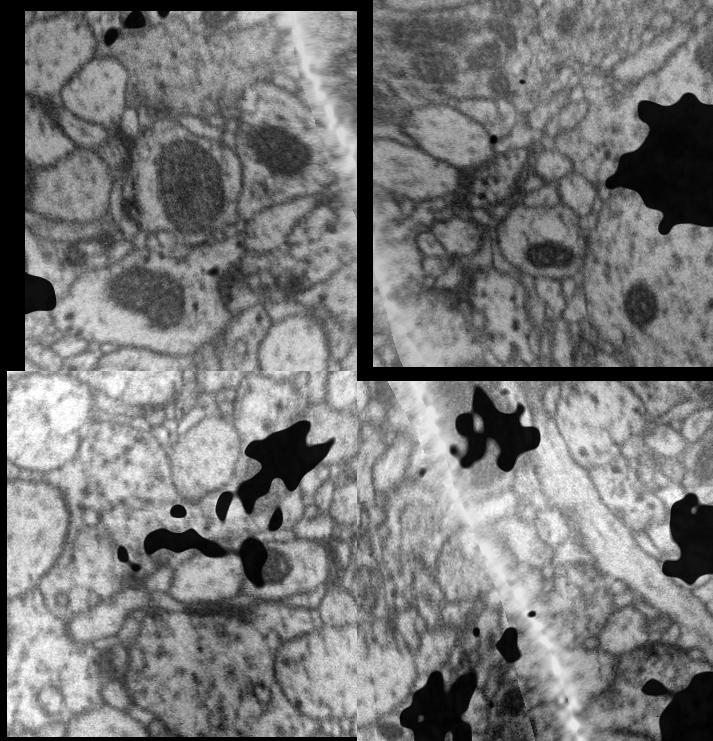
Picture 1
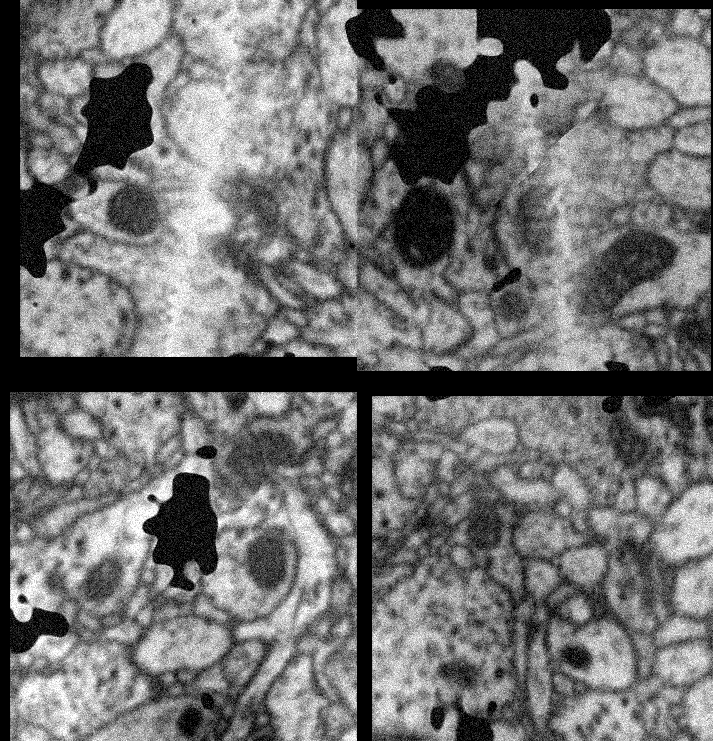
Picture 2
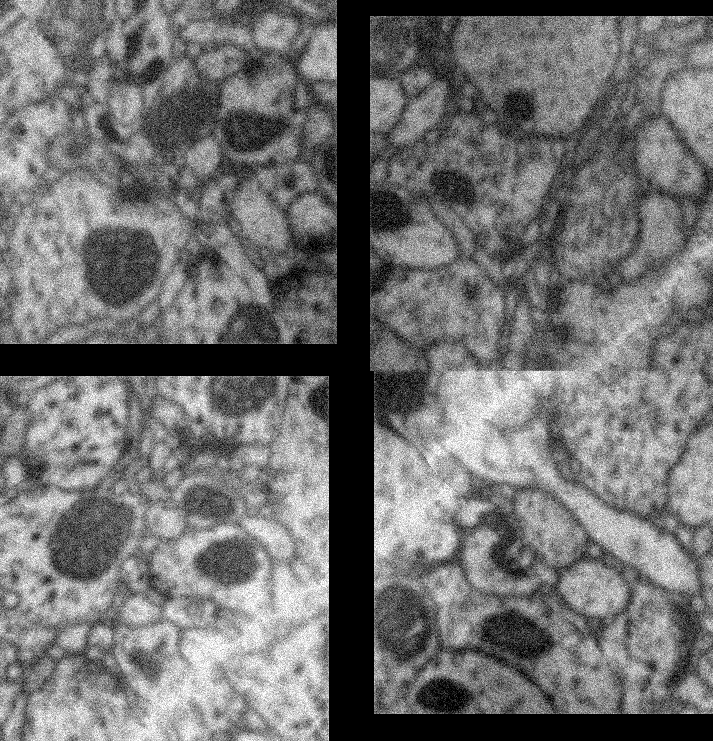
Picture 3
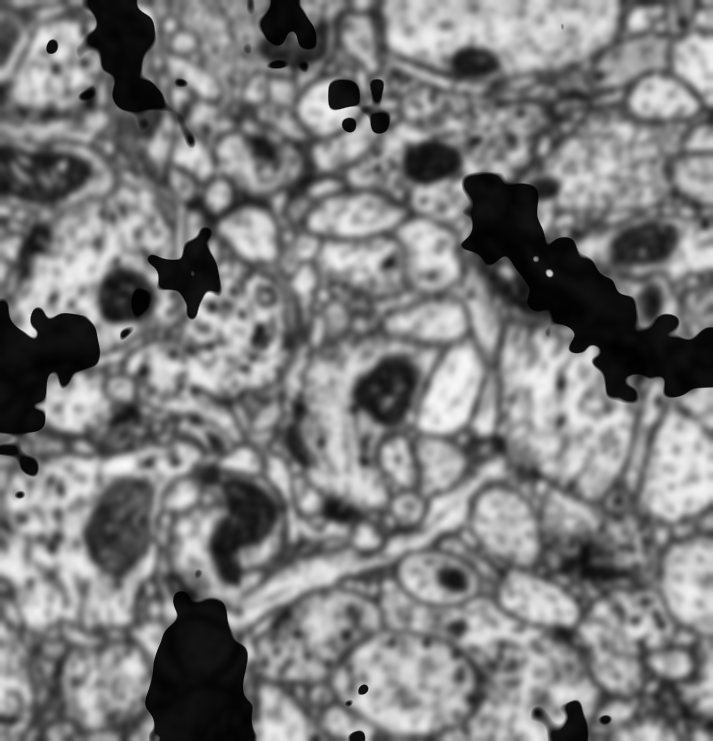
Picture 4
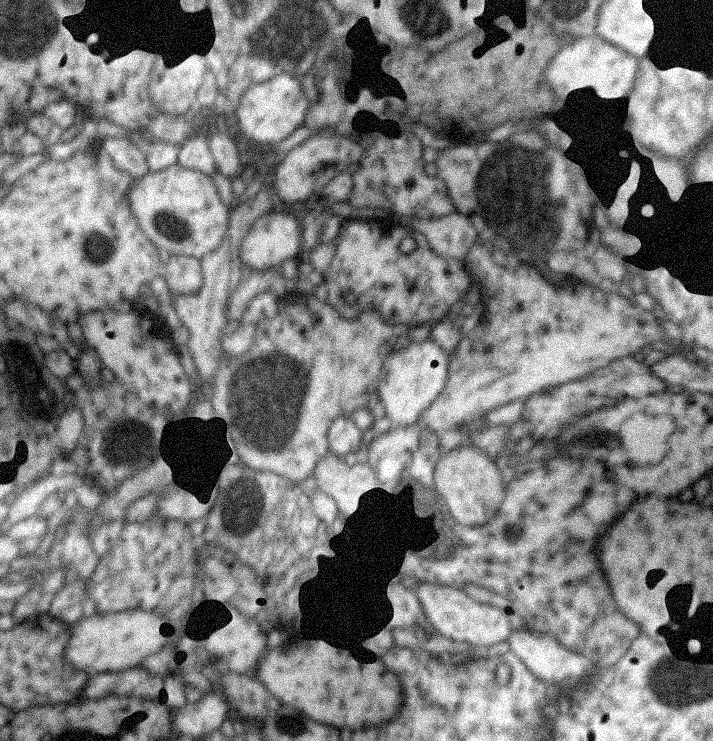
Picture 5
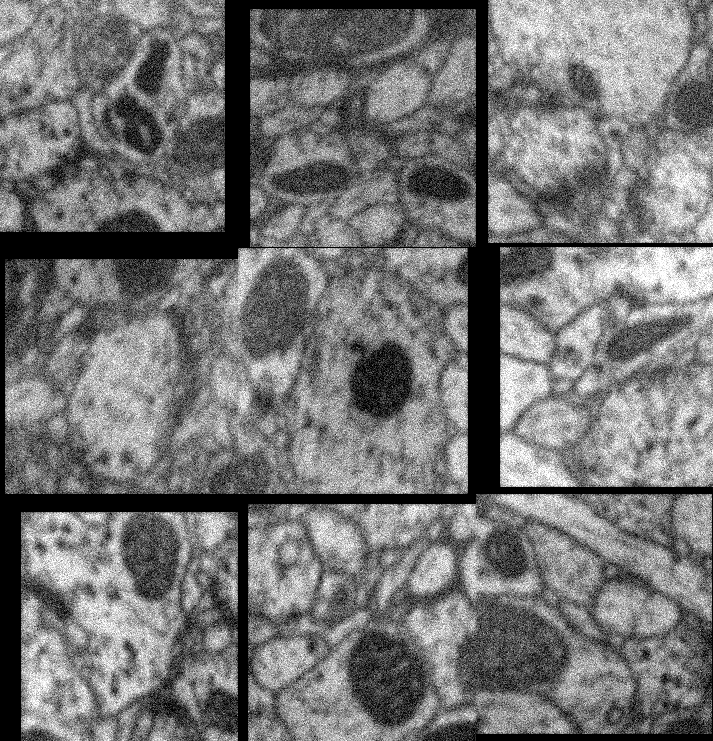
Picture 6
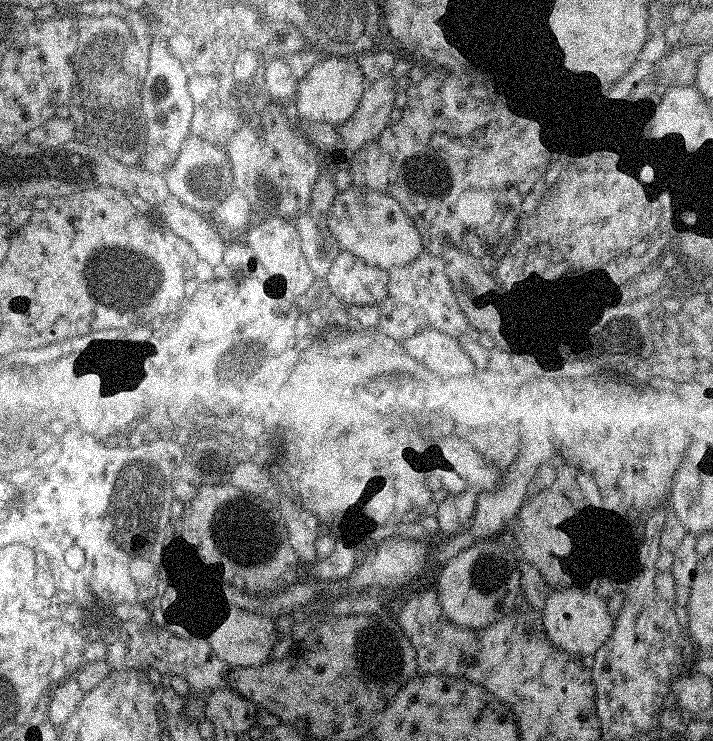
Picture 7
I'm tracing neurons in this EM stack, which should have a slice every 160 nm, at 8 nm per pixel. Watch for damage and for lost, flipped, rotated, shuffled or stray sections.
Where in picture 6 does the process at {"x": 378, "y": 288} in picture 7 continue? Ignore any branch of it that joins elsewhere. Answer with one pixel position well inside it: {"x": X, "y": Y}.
{"x": 381, "y": 225}

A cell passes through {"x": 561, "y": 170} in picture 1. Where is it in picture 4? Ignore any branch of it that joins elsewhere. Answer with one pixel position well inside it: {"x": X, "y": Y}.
{"x": 235, "y": 156}

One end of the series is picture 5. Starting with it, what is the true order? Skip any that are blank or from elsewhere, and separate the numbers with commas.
5, 1, 2, 4, 7, 3, 6

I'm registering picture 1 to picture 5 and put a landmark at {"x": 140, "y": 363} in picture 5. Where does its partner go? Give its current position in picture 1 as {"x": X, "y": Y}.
{"x": 600, "y": 425}

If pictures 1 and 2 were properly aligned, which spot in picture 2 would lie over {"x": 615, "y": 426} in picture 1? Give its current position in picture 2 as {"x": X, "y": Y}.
{"x": 101, "y": 416}

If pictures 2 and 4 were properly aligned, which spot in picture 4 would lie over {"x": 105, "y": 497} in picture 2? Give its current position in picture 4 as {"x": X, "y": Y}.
{"x": 108, "y": 450}

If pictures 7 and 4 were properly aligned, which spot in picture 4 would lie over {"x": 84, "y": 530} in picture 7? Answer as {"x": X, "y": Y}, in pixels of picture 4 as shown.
{"x": 54, "y": 559}

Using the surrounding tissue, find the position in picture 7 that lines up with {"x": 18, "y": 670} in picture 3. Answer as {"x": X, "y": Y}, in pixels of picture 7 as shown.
{"x": 87, "y": 668}

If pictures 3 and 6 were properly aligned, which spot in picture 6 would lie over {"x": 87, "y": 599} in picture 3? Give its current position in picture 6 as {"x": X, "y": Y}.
{"x": 162, "y": 634}

